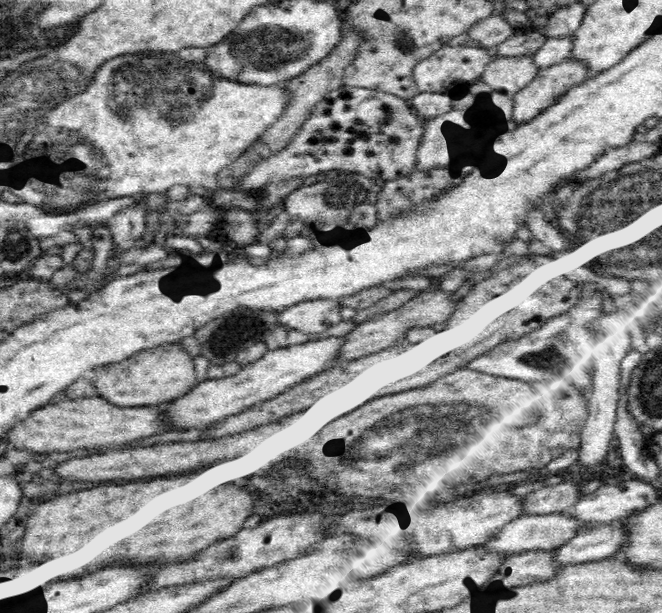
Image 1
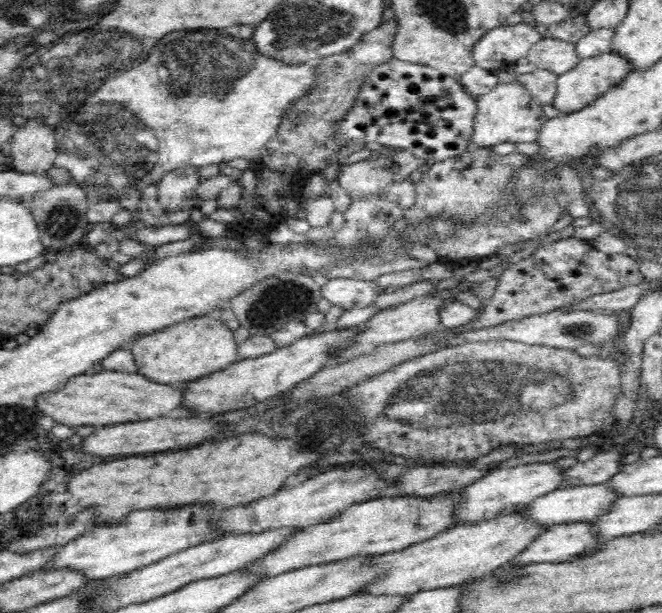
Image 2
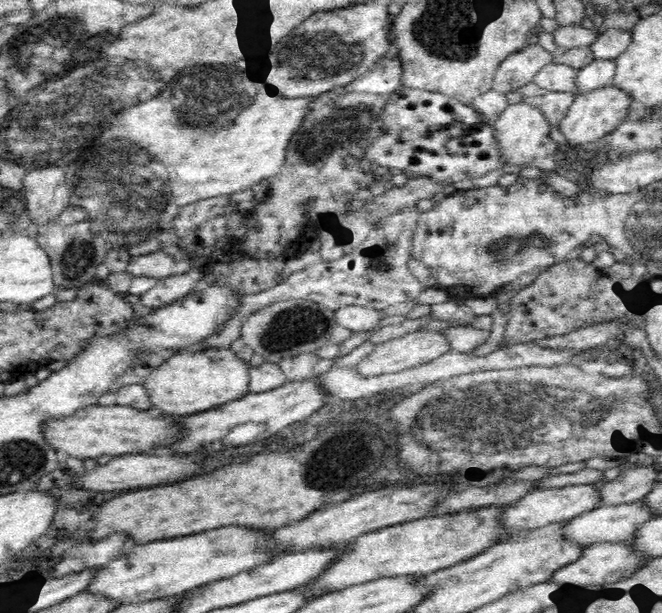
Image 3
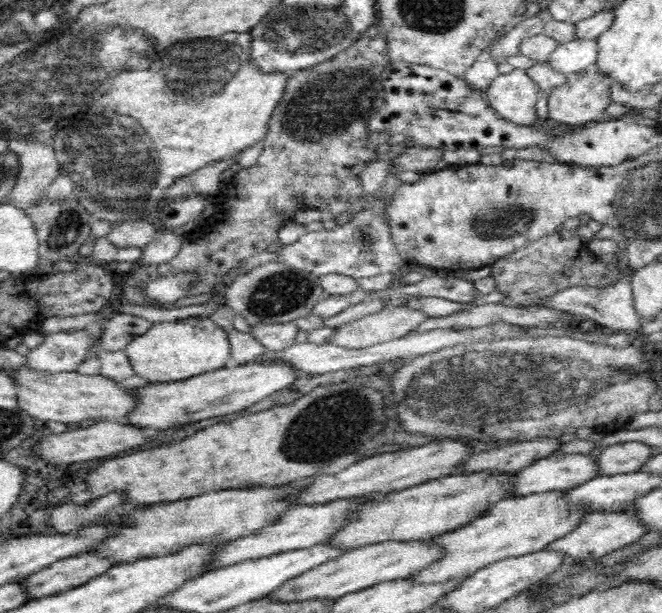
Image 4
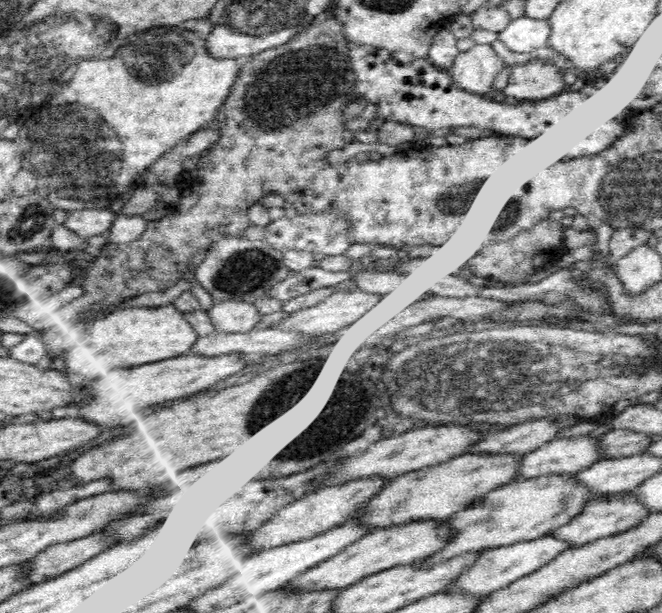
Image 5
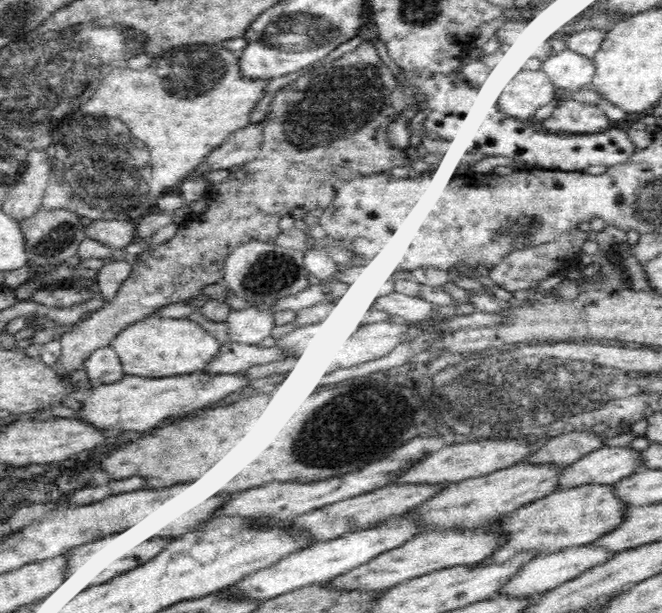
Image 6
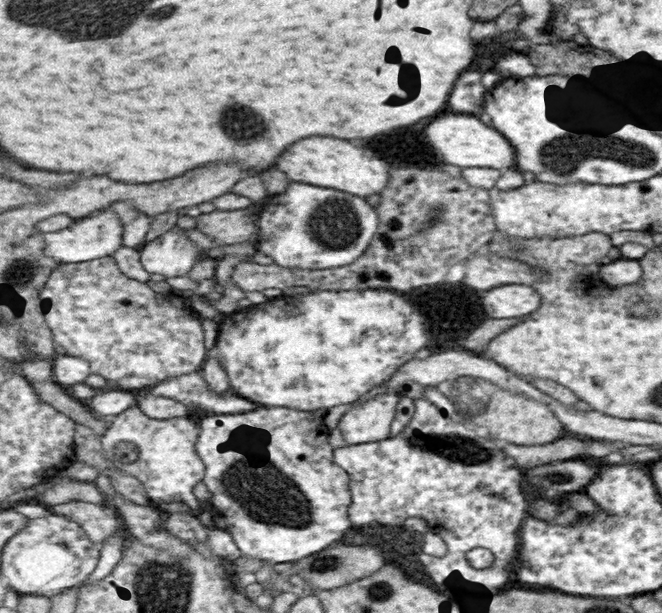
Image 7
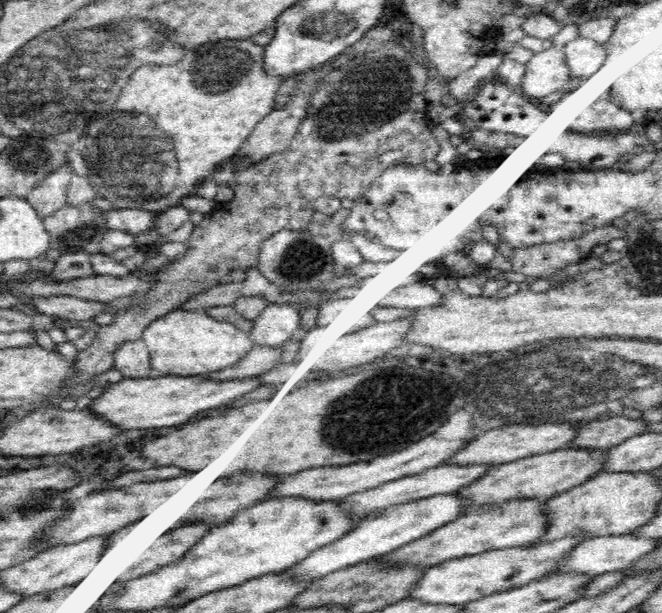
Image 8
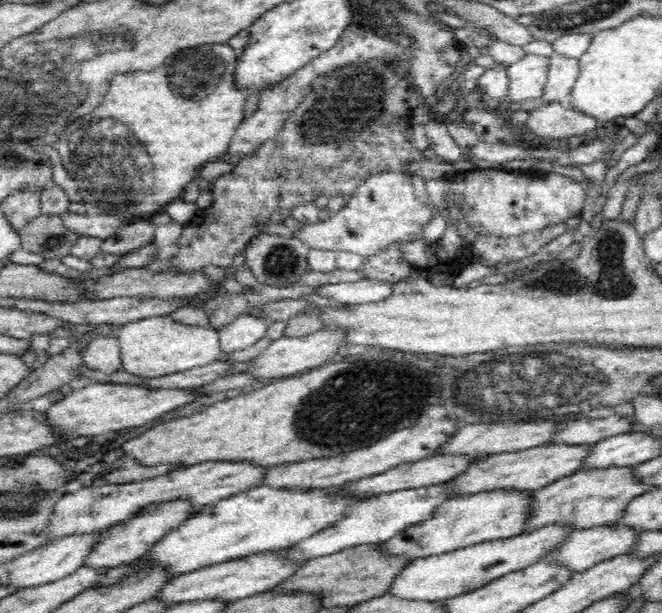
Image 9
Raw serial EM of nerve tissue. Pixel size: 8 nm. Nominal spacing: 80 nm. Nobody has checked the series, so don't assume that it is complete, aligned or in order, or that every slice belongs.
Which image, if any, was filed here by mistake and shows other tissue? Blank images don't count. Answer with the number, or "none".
7

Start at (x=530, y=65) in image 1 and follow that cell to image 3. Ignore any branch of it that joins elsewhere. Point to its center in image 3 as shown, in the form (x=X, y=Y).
(x=555, y=78)

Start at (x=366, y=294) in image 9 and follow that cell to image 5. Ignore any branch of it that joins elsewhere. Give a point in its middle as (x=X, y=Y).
(x=374, y=283)

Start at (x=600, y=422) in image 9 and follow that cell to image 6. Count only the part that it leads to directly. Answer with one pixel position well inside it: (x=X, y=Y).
(x=566, y=449)

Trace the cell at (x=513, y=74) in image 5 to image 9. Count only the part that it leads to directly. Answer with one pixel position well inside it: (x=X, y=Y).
(x=555, y=121)

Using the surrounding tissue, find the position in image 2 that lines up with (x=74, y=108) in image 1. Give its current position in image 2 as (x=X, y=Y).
(x=122, y=80)

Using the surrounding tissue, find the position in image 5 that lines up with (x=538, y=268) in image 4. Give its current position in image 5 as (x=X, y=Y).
(x=520, y=261)

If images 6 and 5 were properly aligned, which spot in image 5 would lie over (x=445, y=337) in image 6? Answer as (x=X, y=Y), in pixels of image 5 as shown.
(x=414, y=320)

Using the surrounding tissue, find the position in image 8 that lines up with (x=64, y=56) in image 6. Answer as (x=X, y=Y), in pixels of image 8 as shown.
(x=98, y=48)

